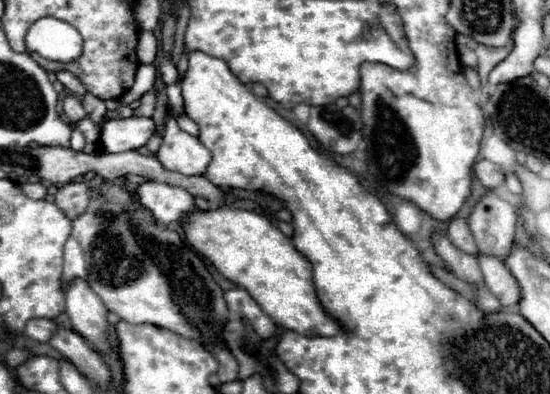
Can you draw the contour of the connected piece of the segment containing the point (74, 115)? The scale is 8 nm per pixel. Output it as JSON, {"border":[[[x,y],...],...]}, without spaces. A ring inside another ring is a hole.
{"border":[[[65,96],[65,100],[63,100],[63,110],[65,110],[67,118],[69,118],[73,124],[79,122],[79,120],[83,120],[83,118],[87,116],[81,100],[75,98],[75,96]]]}

